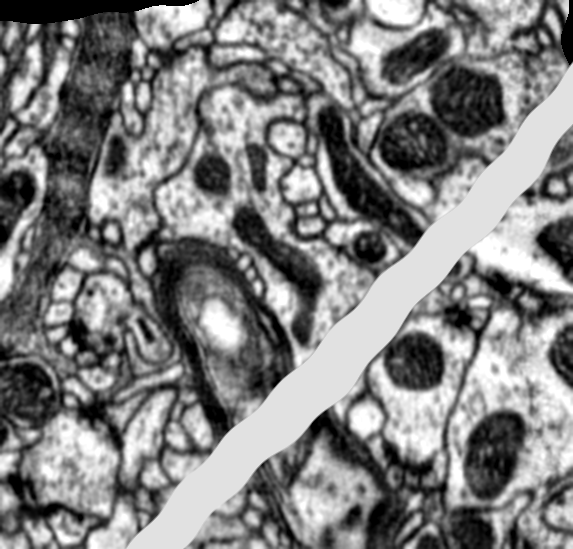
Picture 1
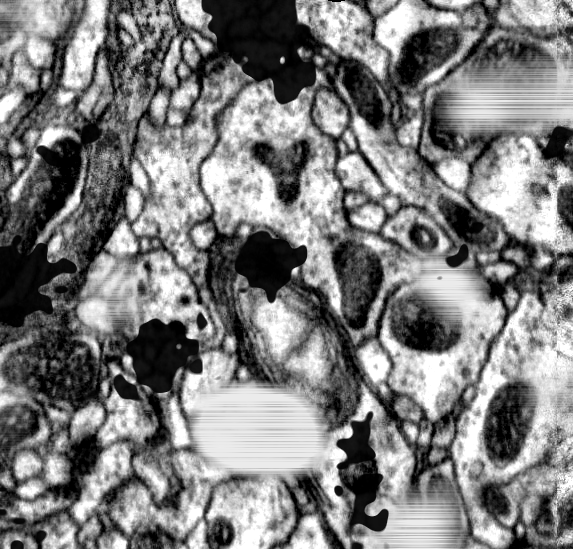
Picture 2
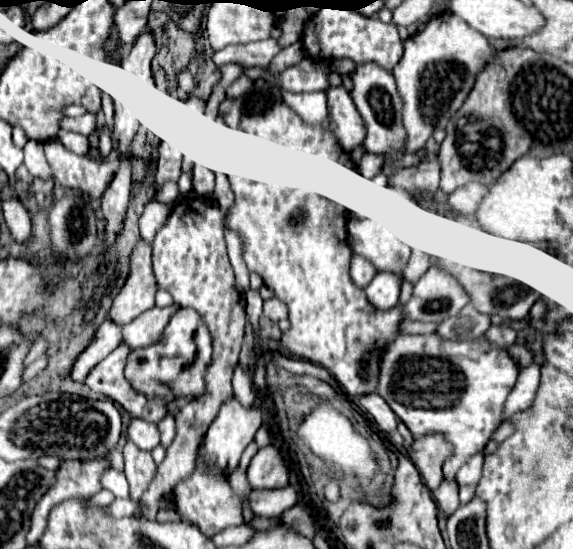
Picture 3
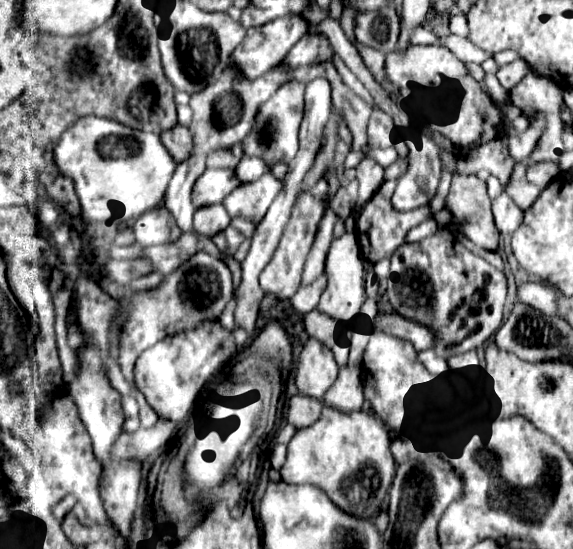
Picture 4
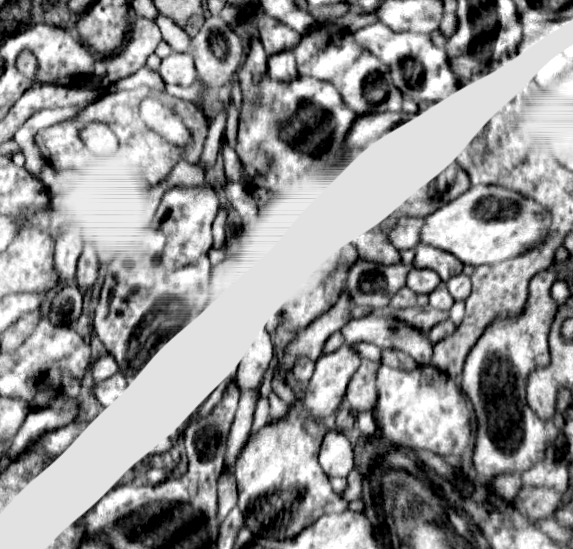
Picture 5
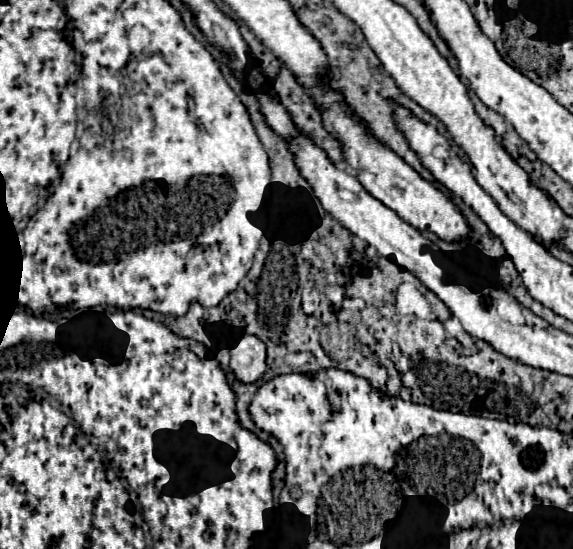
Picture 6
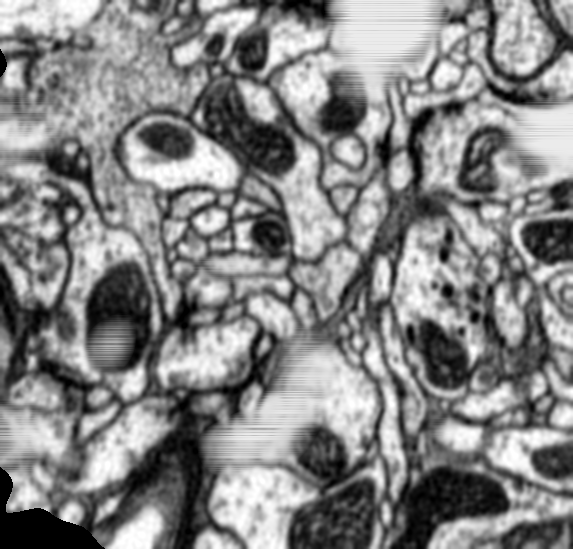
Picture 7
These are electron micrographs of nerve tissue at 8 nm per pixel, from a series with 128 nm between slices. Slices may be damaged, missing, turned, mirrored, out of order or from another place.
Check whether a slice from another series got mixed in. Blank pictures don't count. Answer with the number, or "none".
6

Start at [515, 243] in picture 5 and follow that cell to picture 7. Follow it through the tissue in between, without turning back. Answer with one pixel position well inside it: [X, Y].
[164, 151]

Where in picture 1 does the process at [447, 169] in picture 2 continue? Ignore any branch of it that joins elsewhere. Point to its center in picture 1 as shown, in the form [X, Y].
[418, 194]

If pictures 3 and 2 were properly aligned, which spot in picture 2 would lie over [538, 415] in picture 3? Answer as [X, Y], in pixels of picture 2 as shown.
[519, 359]

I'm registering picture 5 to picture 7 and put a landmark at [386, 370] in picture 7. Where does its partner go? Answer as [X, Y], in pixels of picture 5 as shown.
[236, 414]

